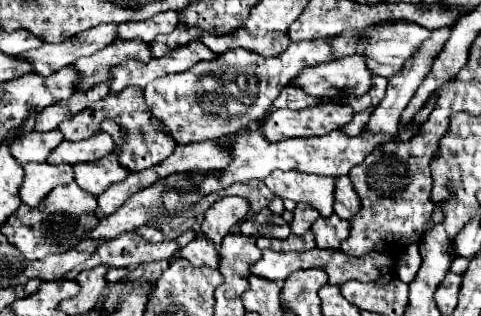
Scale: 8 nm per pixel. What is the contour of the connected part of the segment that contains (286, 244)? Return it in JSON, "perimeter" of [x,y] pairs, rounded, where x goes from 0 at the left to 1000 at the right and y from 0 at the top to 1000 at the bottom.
{"perimeter":[[[640,731],[636,744],[603,744],[599,756],[553,756],[541,750],[536,756],[536,782],[541,788],[565,788],[565,794],[644,794],[657,782],[653,769],[653,744],[649,731]]]}

